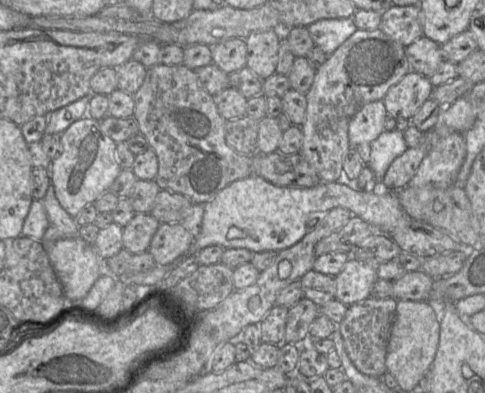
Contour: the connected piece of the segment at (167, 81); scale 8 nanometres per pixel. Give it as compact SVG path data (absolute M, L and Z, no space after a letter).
M157 64L147 68L146 76L139 90L133 94L133 117L137 120L139 133L146 138L158 159L155 181L161 190L182 194L194 204L205 204L228 184L252 174L253 155L243 155L226 143L226 120L219 114L213 96L200 84L196 71L185 65Z

